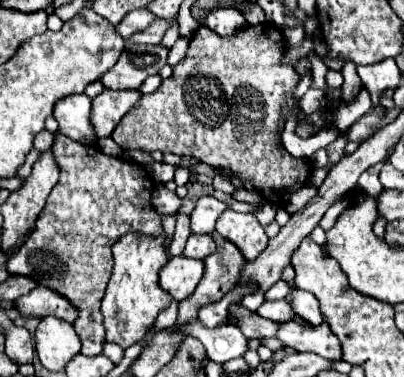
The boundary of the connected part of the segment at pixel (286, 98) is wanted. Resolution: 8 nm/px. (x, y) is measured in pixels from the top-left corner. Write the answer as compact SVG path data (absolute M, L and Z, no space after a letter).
M263 22L257 26L249 26L229 38L215 34L211 28L201 26L195 30L187 58L173 66L173 76L163 80L157 92L147 94L123 122L115 128L111 138L123 150L145 150L145 152L163 152L177 156L193 156L205 164L215 168L223 168L237 178L251 180L255 190L277 208L287 208L289 198L295 190L307 186L311 174L311 162L307 158L293 158L279 140L279 120L293 116L297 122L303 122L307 114L299 108L299 100L295 98L295 88L299 84L299 72L295 70L295 62L283 64L285 56L285 40L283 34L271 24Z

